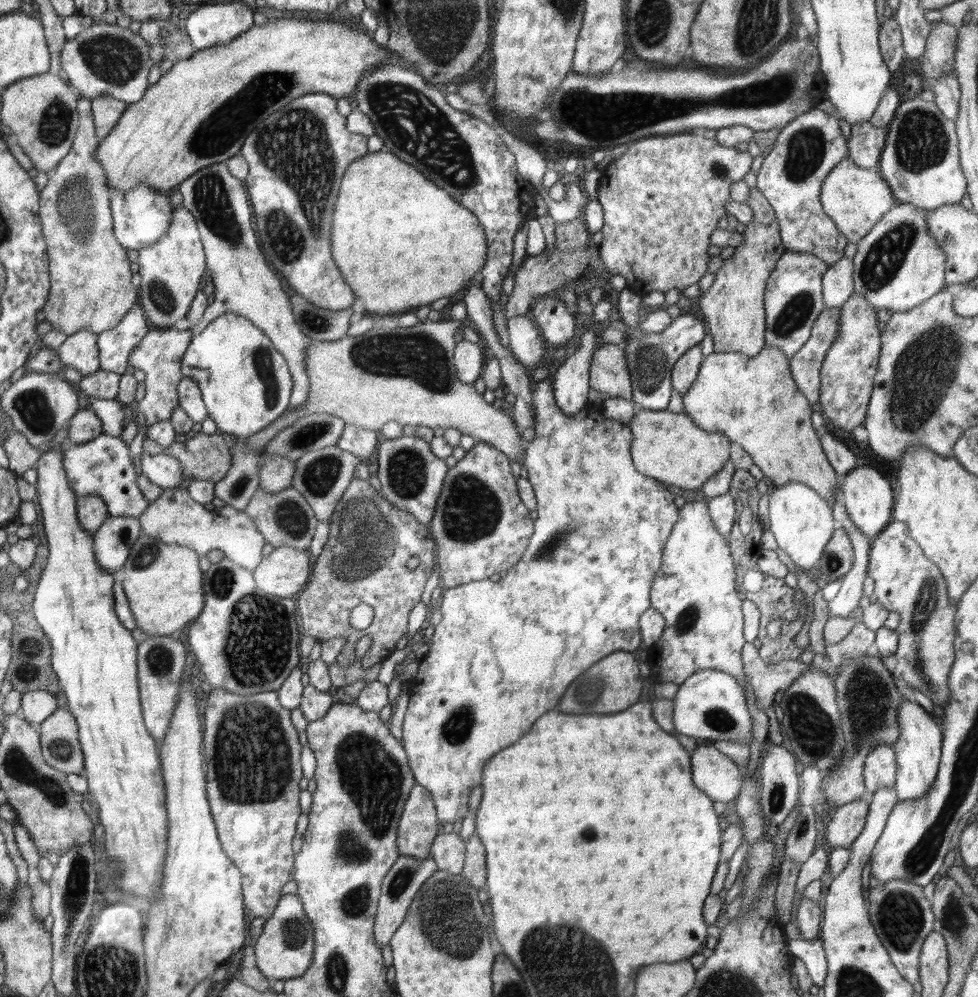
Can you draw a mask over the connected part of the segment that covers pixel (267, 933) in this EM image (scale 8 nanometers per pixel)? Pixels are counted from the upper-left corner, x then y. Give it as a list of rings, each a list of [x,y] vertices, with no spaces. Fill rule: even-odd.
[[[296,893],[282,895],[275,909],[272,917],[266,919],[255,944],[256,966],[271,981],[300,977],[313,963],[315,940],[312,923],[306,917],[302,901]]]

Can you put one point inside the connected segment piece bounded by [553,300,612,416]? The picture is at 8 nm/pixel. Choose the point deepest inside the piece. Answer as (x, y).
(571, 382)

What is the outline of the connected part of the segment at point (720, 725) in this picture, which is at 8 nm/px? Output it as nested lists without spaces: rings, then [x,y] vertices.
[[[714,669],[696,671],[679,685],[673,703],[676,732],[698,740],[730,740],[738,744],[751,744],[752,718],[746,707],[744,692],[731,674]]]

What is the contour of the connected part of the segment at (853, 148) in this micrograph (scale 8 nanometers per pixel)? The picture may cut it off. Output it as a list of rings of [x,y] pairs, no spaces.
[[[869,120],[853,124],[847,140],[847,157],[860,168],[878,173],[880,155],[886,144],[887,128],[888,126],[872,126]]]

